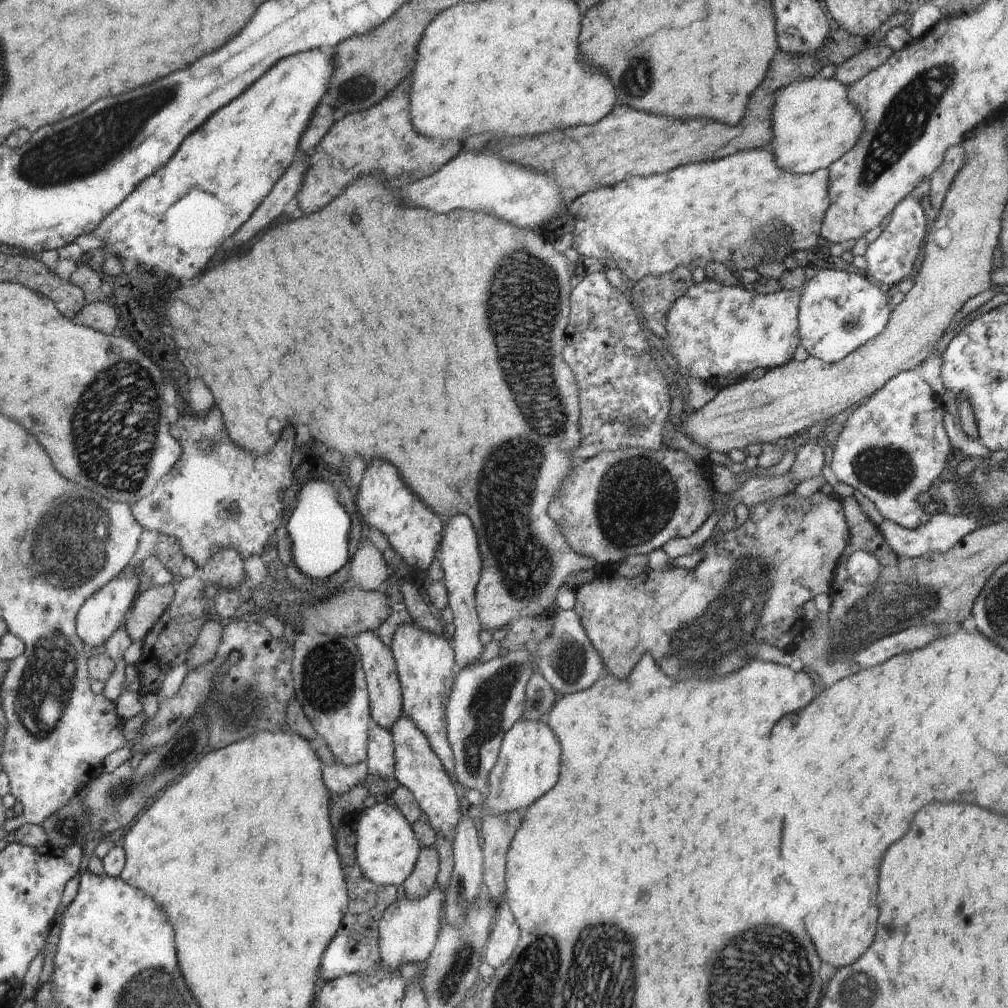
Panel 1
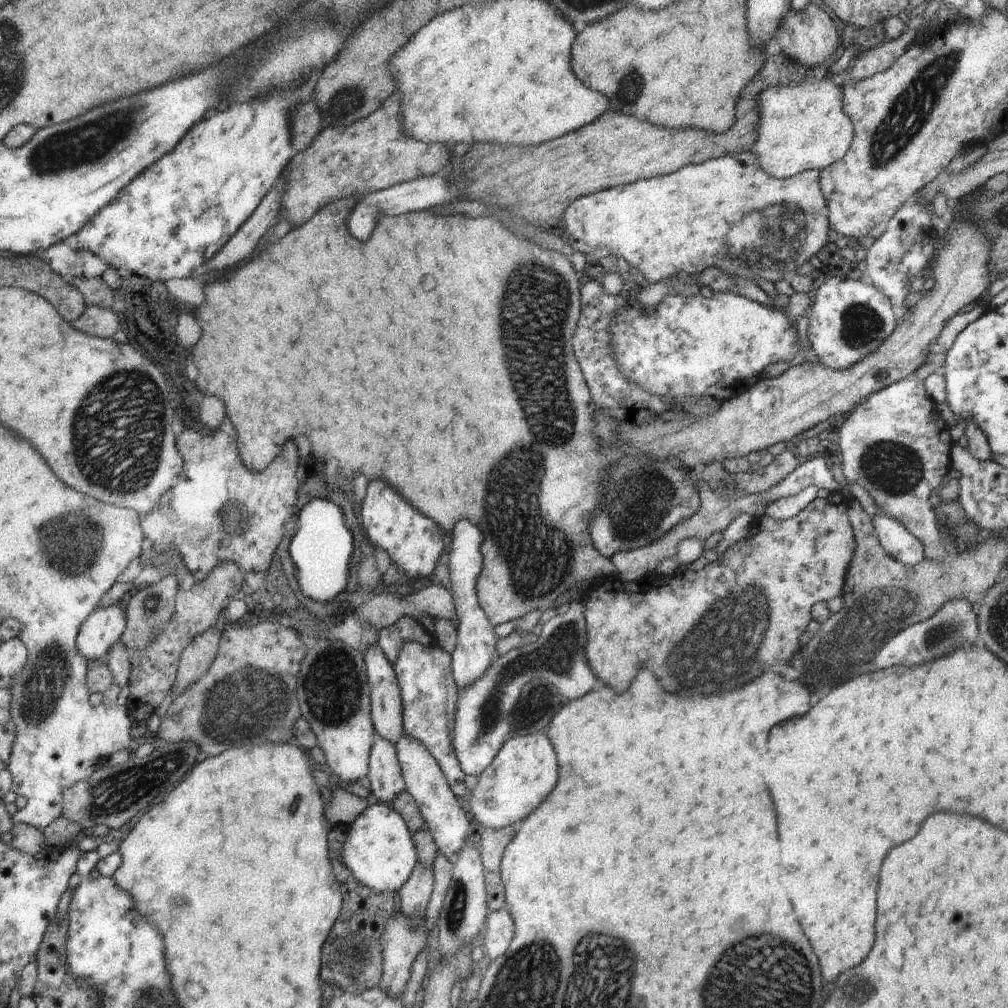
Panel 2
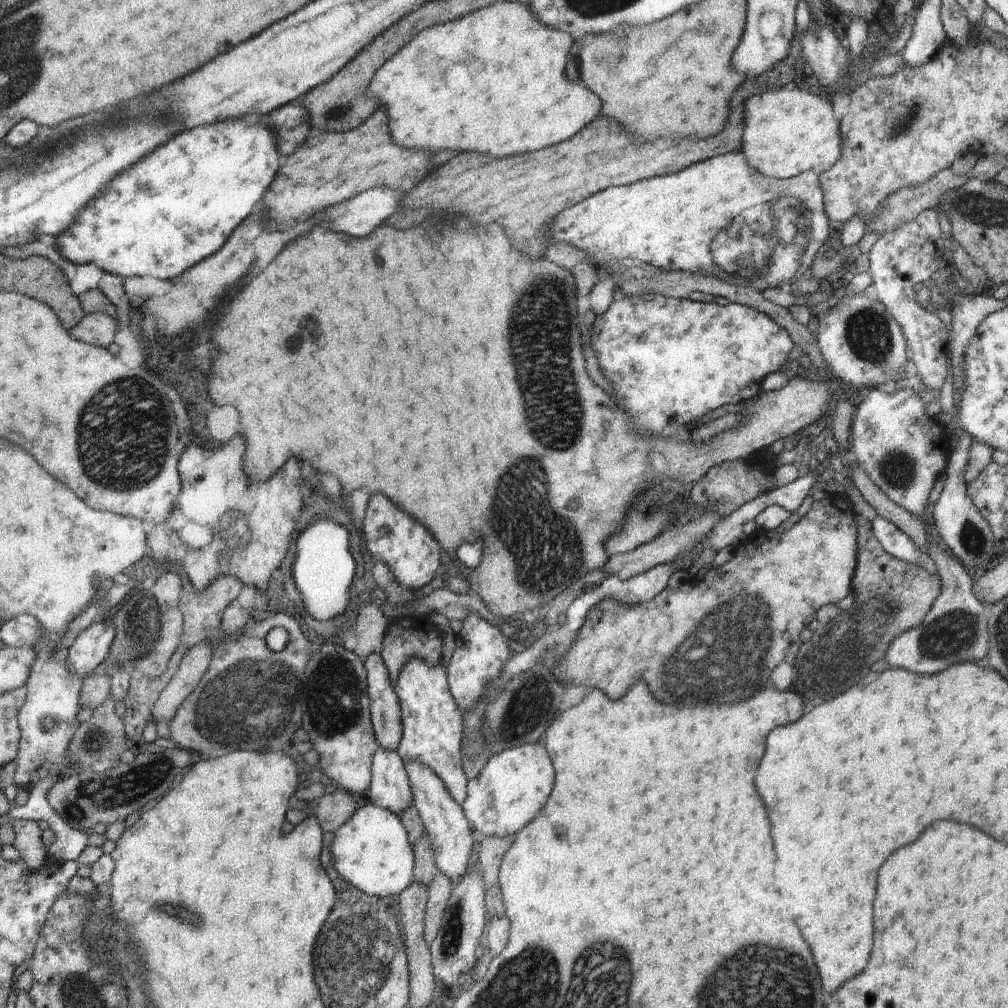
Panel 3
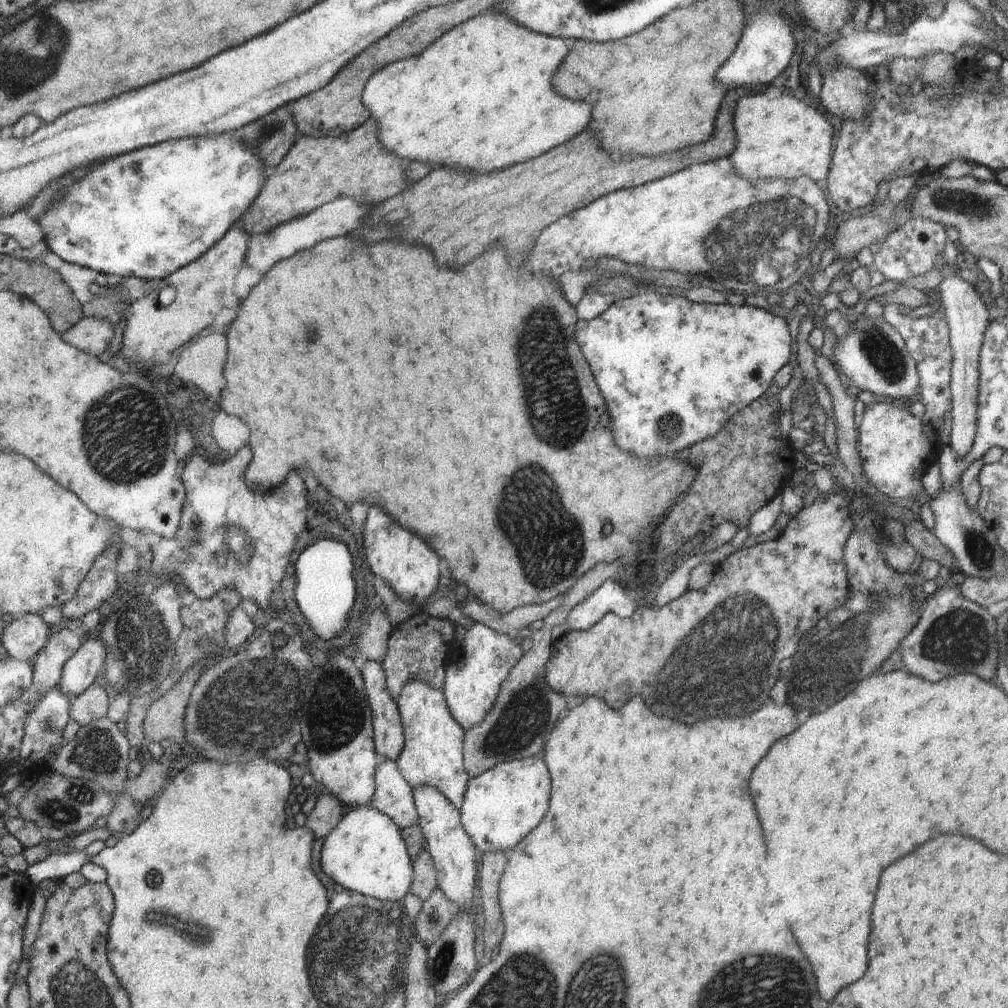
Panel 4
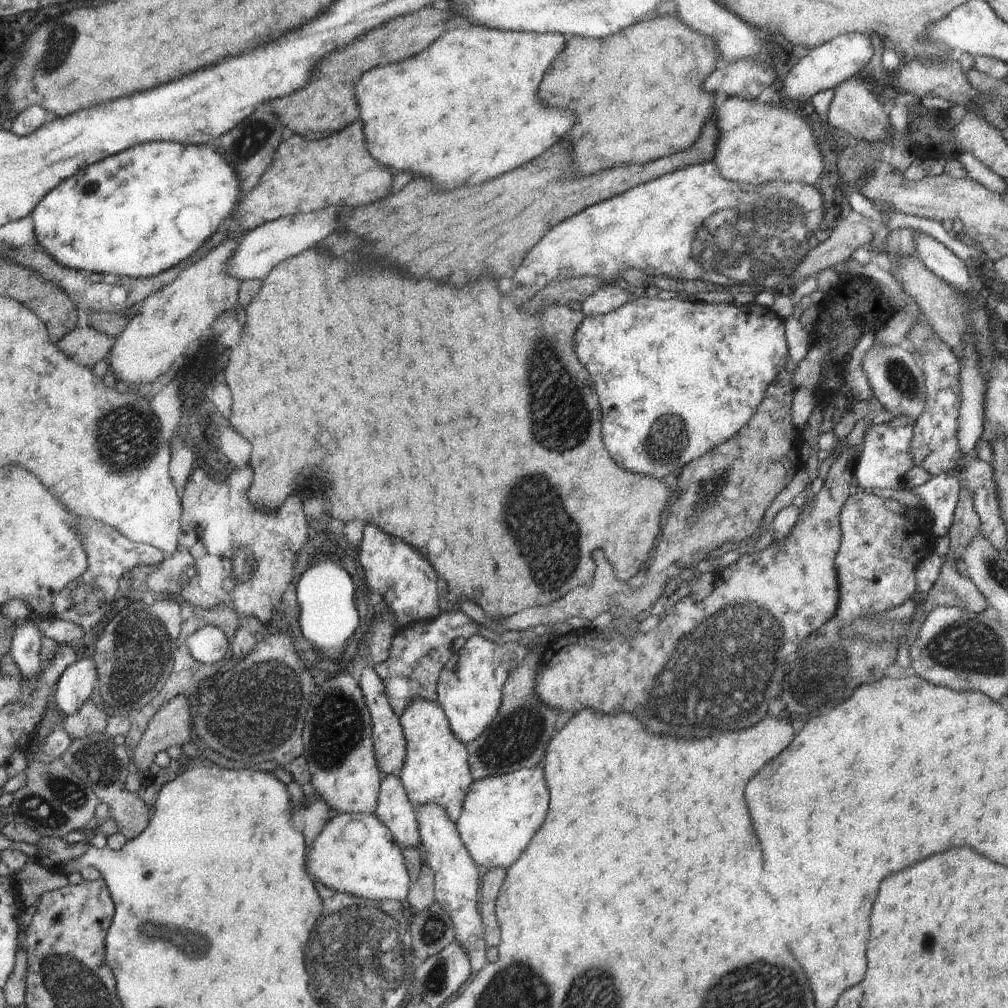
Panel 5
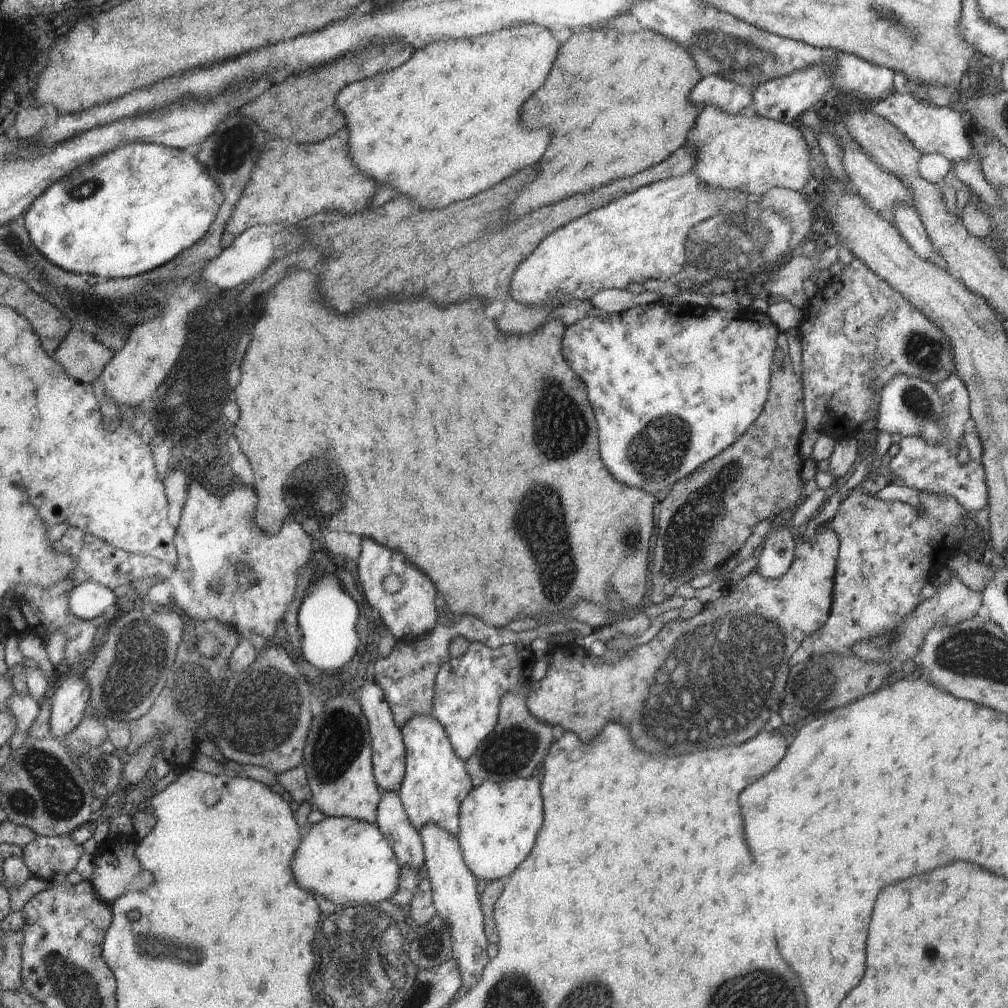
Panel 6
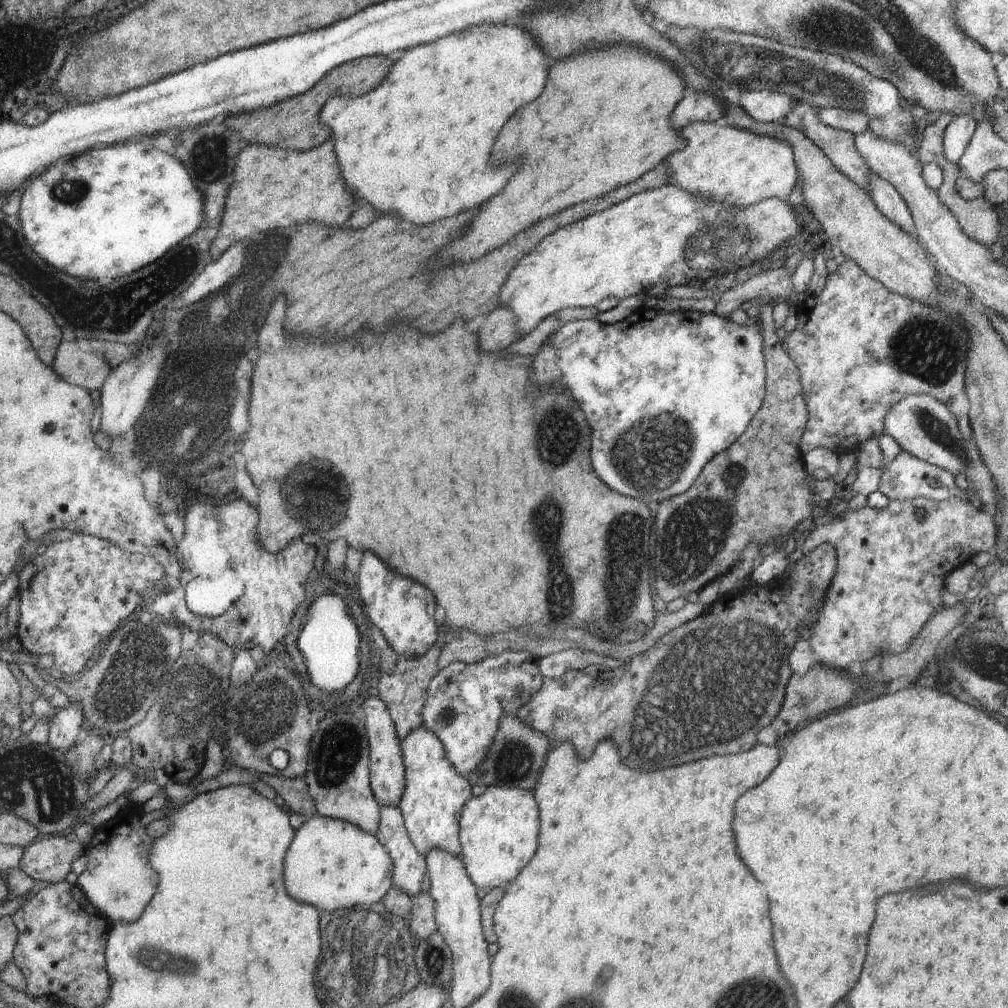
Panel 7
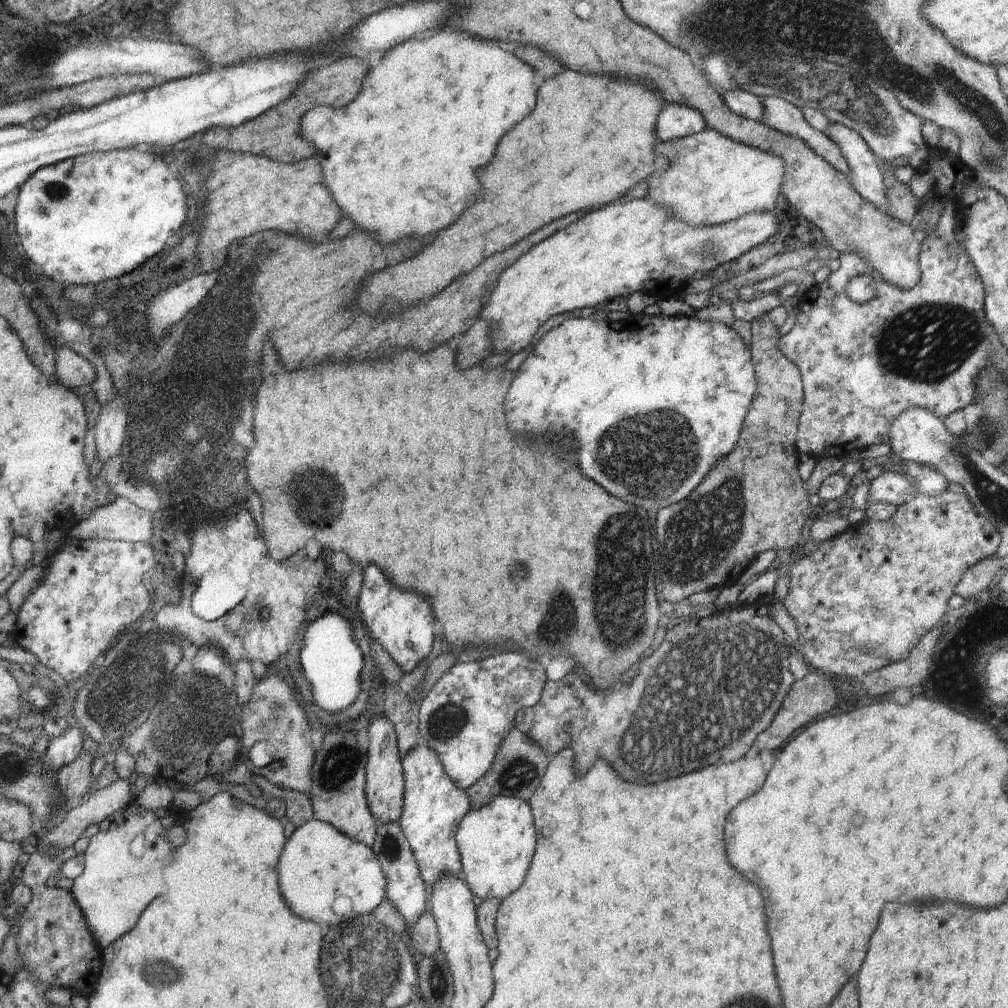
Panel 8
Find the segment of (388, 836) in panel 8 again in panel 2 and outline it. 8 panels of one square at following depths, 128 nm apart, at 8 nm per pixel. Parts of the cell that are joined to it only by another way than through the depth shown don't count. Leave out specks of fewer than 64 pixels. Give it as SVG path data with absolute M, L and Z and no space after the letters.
M374 735L369 756L370 792L377 800L394 802L402 792L406 792L402 770L399 765L395 746Z

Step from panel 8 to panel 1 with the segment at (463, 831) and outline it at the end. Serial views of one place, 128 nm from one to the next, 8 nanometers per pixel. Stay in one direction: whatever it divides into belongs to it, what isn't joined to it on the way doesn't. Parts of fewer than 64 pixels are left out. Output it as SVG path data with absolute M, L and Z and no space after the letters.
M520 719L504 735L497 763L488 774L487 798L480 802L476 814L498 816L528 810L538 798L556 786L560 756L560 742L545 720L524 722Z

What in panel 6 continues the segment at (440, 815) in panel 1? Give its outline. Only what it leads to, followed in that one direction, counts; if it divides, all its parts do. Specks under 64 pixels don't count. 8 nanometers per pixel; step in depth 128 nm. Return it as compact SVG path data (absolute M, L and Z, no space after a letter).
M426 823L419 835L424 850L424 874L431 880L431 891L436 914L446 922L452 937L453 959L462 976L462 986L474 988L490 958L486 952L489 942L485 935L484 917L478 893L478 879L464 862L458 839L438 824Z

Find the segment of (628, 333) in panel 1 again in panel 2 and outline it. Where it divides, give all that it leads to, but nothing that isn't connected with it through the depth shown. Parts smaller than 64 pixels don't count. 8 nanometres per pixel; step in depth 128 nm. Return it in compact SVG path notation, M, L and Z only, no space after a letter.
M584 279L580 287L580 320L576 325L576 332L572 336L572 346L574 348L574 356L578 361L580 370L582 371L584 380L592 394L592 400L596 404L596 410L606 412L608 416L612 416L616 422L620 424L628 424L628 422L656 422L660 419L660 413L668 409L668 405L663 398L658 398L656 394L646 392L642 386L628 382L620 368L616 366L616 362L612 360L612 334L608 330L612 316L627 304L622 296L608 296L602 288L602 284L597 280Z

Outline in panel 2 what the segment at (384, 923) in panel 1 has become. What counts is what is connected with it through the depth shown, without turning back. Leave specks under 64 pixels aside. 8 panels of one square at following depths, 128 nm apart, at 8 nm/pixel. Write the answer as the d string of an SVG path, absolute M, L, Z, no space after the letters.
M398 913L386 922L386 928L380 936L382 946L382 958L384 960L383 973L378 986L388 993L390 998L400 999L408 980L410 979L410 966L414 962L419 952L428 948L428 930L426 930L425 918L414 928L410 922L411 918L406 918L404 914Z

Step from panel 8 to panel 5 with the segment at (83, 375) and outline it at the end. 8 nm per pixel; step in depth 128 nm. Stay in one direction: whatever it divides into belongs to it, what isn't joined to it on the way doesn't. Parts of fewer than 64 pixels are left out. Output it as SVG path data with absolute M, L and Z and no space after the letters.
M95 328L74 329L61 338L56 347L74 362L93 368L96 362L105 360L114 346L115 340Z

